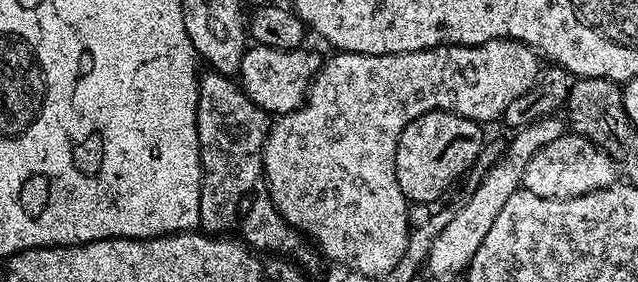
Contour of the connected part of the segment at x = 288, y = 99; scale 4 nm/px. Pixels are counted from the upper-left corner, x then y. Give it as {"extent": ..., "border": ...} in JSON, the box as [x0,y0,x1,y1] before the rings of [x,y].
{"extent":[239,44,322,118],"border":[[[261,44],[249,47],[240,63],[239,87],[262,111],[273,117],[279,118],[295,112],[303,104],[308,87],[320,73],[322,63],[322,56],[316,52],[307,52],[306,49],[307,47],[301,46],[287,52]]]}

